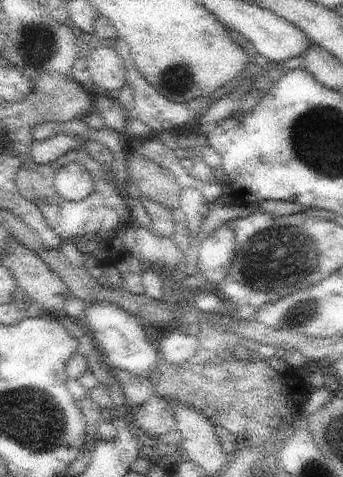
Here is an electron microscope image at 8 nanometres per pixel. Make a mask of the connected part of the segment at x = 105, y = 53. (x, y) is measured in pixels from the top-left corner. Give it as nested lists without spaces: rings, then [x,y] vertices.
[[[100,44],[87,62],[89,74],[99,91],[114,95],[127,85],[126,66],[115,47]]]

